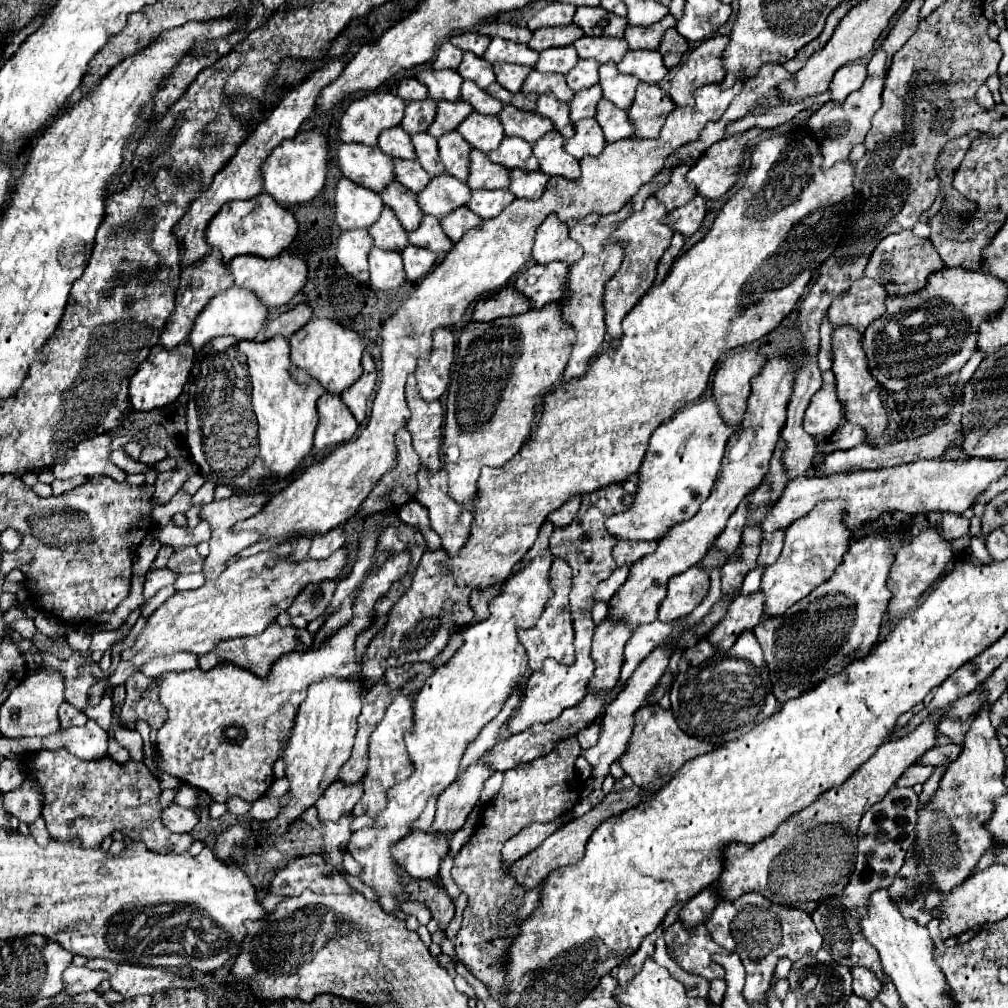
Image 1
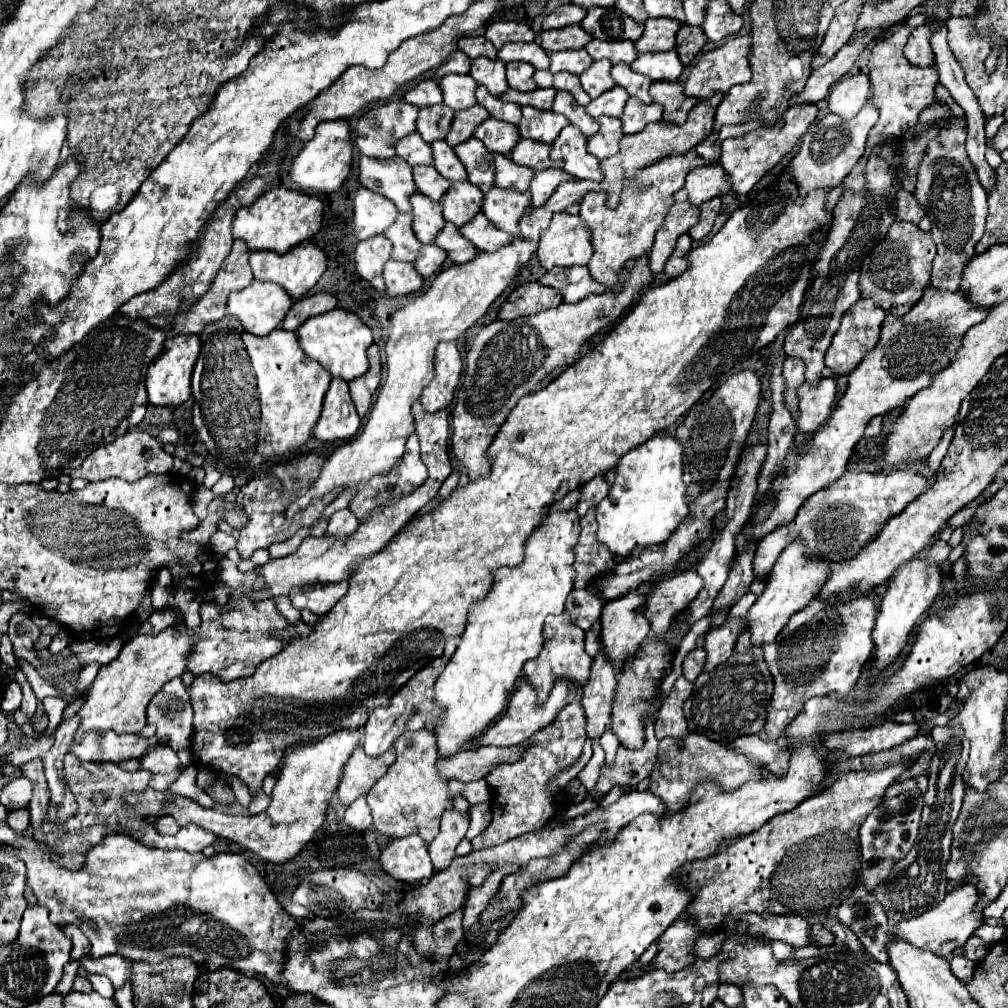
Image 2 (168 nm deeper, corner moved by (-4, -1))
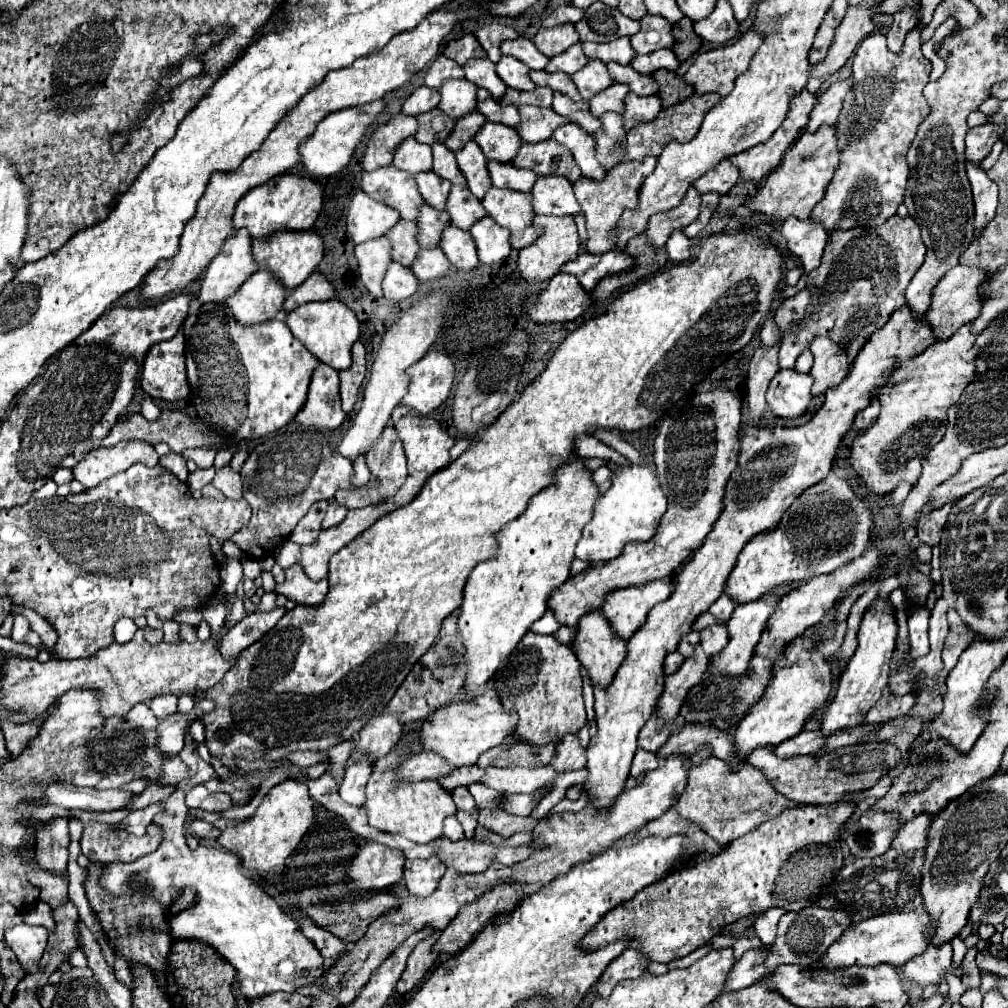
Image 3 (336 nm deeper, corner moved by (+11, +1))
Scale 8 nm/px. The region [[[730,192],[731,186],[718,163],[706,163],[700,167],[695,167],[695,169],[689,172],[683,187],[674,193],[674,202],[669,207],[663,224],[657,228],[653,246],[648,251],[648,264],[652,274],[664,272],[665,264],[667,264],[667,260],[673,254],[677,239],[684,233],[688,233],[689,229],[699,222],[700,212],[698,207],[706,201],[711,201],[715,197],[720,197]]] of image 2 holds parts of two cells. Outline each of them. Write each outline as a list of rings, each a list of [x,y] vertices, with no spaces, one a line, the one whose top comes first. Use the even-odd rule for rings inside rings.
[[[718,163],[695,167],[686,176],[682,189],[687,193],[690,205],[697,208],[706,201],[731,192],[731,186]]]
[[[681,188],[674,193],[674,202],[669,207],[663,224],[657,228],[653,246],[648,251],[648,264],[652,274],[664,272],[665,264],[673,254],[677,239],[699,222],[699,215],[699,208],[690,205],[685,190]]]

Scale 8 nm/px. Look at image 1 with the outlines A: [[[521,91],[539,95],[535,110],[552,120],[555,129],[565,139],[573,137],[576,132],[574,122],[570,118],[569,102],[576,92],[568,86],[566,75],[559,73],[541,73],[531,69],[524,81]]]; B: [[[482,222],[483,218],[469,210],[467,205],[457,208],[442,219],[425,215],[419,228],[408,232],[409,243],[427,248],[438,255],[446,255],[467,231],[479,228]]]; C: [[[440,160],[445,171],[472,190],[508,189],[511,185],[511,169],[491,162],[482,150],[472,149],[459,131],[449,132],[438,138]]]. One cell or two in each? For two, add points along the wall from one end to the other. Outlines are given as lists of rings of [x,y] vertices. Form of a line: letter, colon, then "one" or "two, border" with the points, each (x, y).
A: two, border (539, 95), (551, 92), (560, 100), (568, 103)
B: two, border (440, 219), (442, 230), (454, 242)
C: two, border (472, 149), (469, 153), (469, 171), (466, 182)

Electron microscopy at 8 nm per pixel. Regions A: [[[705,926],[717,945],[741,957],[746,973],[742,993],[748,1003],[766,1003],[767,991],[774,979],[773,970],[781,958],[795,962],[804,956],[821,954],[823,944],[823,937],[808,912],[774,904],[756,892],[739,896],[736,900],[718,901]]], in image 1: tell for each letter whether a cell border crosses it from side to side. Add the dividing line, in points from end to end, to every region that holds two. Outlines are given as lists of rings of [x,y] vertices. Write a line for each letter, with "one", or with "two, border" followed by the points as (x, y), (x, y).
A: one

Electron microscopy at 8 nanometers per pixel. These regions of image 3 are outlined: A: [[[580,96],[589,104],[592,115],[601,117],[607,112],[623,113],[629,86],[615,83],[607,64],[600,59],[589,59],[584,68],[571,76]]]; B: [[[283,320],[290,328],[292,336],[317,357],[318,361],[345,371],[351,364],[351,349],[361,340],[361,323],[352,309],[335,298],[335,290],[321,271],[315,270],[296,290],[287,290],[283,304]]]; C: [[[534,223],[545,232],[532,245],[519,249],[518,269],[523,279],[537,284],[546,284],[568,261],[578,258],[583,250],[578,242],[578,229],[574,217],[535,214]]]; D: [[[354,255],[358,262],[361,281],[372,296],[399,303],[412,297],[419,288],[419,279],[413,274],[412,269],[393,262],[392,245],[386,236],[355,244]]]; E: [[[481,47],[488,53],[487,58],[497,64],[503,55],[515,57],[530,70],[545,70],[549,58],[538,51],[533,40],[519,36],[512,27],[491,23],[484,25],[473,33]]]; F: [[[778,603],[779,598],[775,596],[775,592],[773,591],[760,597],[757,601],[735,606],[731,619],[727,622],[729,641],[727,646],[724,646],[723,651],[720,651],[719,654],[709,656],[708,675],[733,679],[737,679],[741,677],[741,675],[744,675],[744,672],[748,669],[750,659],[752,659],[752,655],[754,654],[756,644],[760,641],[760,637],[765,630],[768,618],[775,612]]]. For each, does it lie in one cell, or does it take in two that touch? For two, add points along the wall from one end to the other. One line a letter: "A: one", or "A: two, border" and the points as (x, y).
A: two, border (614, 83), (600, 90), (587, 102)
B: two, border (334, 298), (304, 302), (283, 315)
C: one
D: two, border (392, 262), (387, 266), (381, 280), (383, 298)
E: two, border (518, 37), (506, 39), (500, 45), (499, 49), (503, 54)
F: one

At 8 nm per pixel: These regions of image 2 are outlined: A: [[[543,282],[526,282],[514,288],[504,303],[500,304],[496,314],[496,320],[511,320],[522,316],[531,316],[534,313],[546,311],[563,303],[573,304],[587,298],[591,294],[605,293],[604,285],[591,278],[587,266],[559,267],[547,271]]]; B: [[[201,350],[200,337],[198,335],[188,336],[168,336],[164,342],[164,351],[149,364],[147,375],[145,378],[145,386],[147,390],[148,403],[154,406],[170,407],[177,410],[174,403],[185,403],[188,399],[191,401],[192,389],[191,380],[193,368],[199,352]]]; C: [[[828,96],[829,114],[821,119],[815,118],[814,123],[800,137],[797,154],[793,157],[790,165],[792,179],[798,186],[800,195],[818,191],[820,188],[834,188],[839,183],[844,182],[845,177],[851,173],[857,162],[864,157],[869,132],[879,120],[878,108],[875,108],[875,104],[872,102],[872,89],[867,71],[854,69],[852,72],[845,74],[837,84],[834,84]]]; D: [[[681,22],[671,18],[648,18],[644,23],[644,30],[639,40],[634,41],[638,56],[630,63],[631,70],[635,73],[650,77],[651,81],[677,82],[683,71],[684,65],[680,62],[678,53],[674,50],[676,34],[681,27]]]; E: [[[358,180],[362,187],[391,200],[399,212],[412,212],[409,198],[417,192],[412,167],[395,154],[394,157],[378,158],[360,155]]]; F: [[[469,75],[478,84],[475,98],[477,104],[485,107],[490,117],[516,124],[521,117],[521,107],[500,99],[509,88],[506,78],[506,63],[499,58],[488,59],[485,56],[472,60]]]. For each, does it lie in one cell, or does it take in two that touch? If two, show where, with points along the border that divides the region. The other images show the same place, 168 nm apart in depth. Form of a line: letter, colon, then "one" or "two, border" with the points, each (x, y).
A: two, border (542, 282), (551, 285), (562, 301)
B: one
C: two, border (871, 96), (849, 119), (844, 119), (829, 112)
D: two, border (673, 50), (655, 51), (638, 54)
E: one
F: two, border (478, 85), (483, 85), (492, 94), (499, 97)

